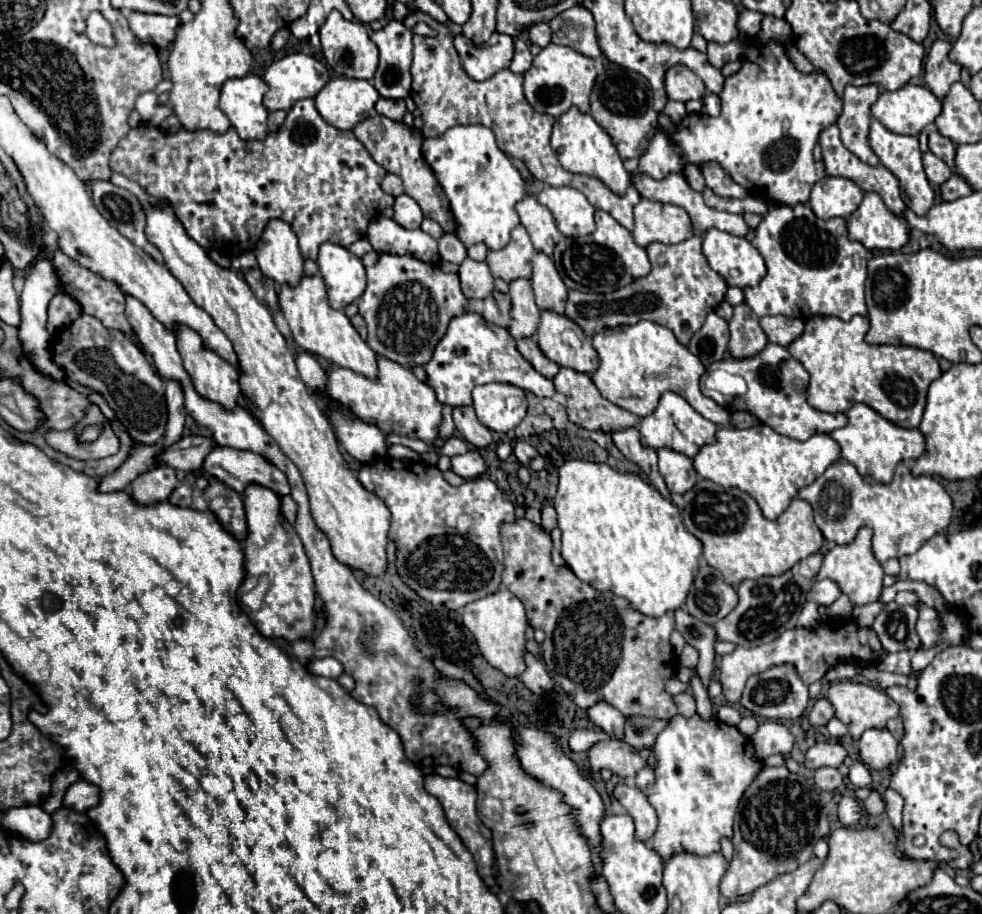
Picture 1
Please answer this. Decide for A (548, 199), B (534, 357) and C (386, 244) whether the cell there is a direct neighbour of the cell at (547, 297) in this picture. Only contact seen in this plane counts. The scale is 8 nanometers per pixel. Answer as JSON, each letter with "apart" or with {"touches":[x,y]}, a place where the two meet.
{"A":"apart","B":"apart","C":"apart"}

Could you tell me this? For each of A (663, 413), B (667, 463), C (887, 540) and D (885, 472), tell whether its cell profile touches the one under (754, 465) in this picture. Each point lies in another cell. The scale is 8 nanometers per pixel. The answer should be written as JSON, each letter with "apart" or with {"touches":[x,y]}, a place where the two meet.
{"A":{"touches":[709,443]},"B":{"touches":[695,469]},"C":{"touches":[816,477]},"D":{"touches":[836,443]}}

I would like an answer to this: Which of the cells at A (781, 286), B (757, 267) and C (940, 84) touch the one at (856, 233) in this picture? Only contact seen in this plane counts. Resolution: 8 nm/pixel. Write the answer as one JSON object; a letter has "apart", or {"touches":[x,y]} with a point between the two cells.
{"A":{"touches":[853,239]},"B":"apart","C":"apart"}

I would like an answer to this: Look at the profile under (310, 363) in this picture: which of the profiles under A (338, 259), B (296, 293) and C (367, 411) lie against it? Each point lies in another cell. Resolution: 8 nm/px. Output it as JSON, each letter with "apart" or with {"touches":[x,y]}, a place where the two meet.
{"A":"apart","B":{"touches":[311,353]},"C":{"touches":[325,380]}}

